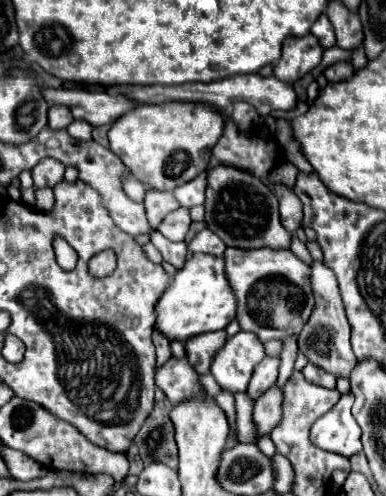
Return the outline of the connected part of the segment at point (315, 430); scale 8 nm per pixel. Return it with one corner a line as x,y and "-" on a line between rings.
341,394
339,402
313,424
311,440
315,446
343,456
361,452
361,428
351,414
351,406
353,394

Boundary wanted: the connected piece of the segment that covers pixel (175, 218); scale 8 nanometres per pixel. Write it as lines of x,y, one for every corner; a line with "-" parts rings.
179,208
175,212
171,212
169,216
165,216
165,220
161,222
161,226
157,228
165,238
173,240
173,242
181,242
185,240
185,234
189,230
191,218
189,218
189,210
187,208

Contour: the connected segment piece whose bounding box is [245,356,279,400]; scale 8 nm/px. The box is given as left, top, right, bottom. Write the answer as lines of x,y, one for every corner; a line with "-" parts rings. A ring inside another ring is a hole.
269,356
263,358
261,364
253,372
245,394
251,400
257,400
257,396
261,396
261,392
265,392
267,388
271,388
277,382
277,370
279,370
279,358
269,358

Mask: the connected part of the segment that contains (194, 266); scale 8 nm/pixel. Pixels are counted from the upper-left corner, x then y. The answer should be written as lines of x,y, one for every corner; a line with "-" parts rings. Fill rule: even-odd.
191,256
181,270
173,276
173,282
157,302
155,328
169,340
185,342
191,336
203,332
223,330
235,318
235,296
225,276
223,258
215,256

